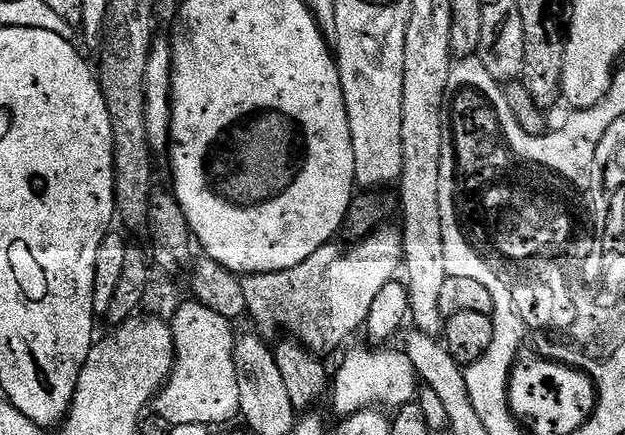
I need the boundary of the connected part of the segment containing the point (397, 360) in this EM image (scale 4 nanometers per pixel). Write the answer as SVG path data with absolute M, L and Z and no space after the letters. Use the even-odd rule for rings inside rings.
M369 347L371 349L355 349L343 361L343 366L333 373L333 388L330 390L330 400L335 400L335 409L339 412L340 418L351 417L355 413L362 413L365 409L372 407L383 407L379 405L391 405L398 407L400 405L409 405L416 400L417 374L415 368L411 366L410 359L406 352L389 347Z

